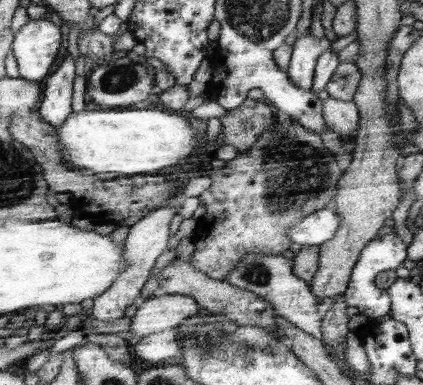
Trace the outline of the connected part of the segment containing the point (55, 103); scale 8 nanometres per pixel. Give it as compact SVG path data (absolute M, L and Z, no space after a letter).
M70 53L58 70L54 71L44 82L38 114L54 128L66 122L72 111L72 85L75 77L75 61Z

